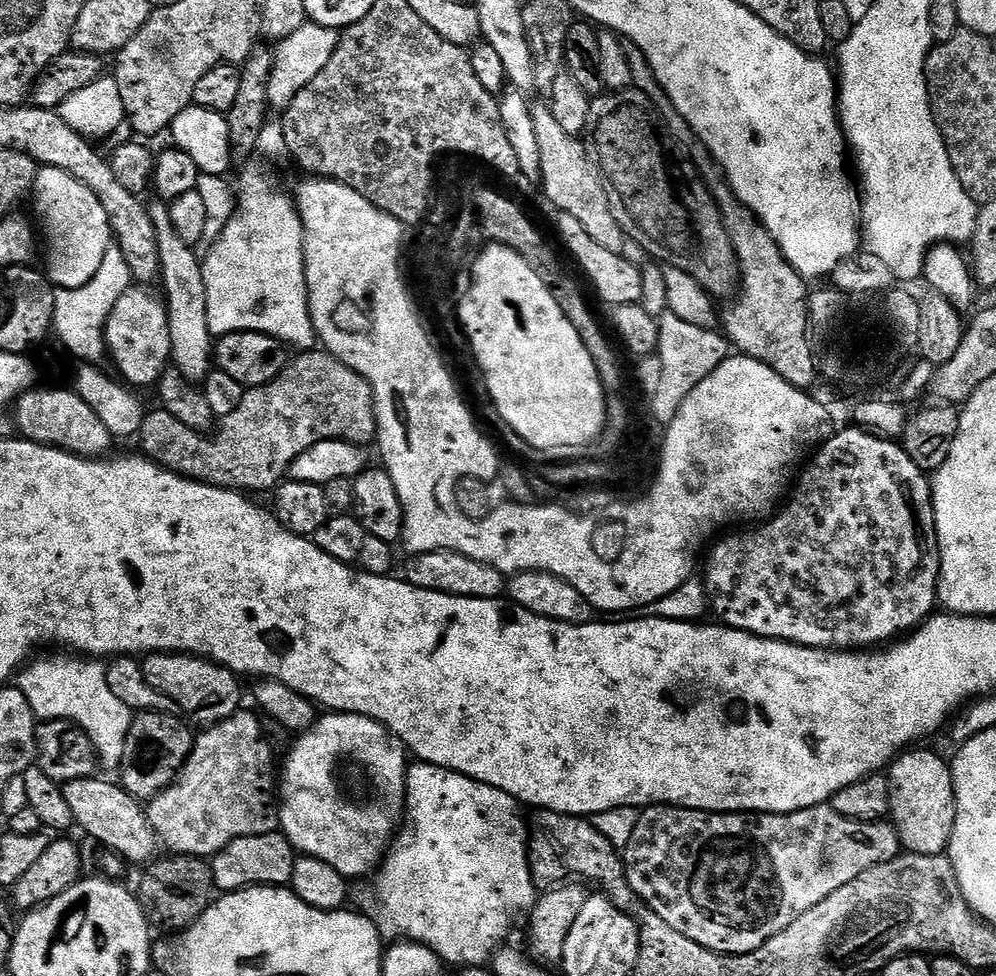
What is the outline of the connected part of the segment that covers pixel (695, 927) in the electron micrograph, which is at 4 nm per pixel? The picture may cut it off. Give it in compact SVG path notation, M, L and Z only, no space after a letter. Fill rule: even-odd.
M654 804L637 815L633 833L627 845L622 848L624 862L624 877L628 879L628 885L637 901L642 902L643 907L654 910L666 926L674 926L678 934L686 934L690 942L698 942L698 946L709 948L711 952L720 952L723 956L741 956L750 954L761 948L774 934L784 934L790 922L793 922L800 914L805 914L811 907L822 902L822 898L830 898L834 890L846 886L846 882L854 882L858 874L862 874L867 868L873 868L887 860L893 860L901 851L902 845L897 839L895 828L891 823L857 824L854 820L842 820L837 816L831 806L821 806L817 809L807 808L801 812L787 812L775 816L772 812L703 812L697 808L676 808L672 804Z

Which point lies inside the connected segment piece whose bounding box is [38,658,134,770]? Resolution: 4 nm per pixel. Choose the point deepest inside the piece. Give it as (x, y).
(76, 690)

